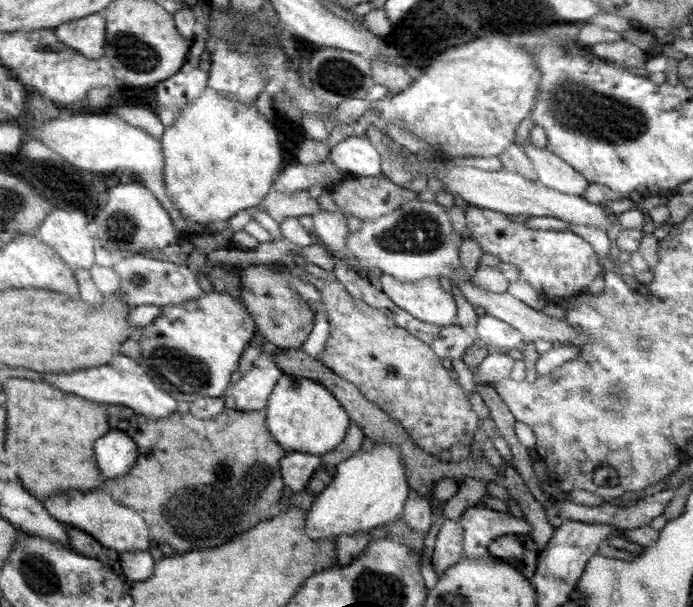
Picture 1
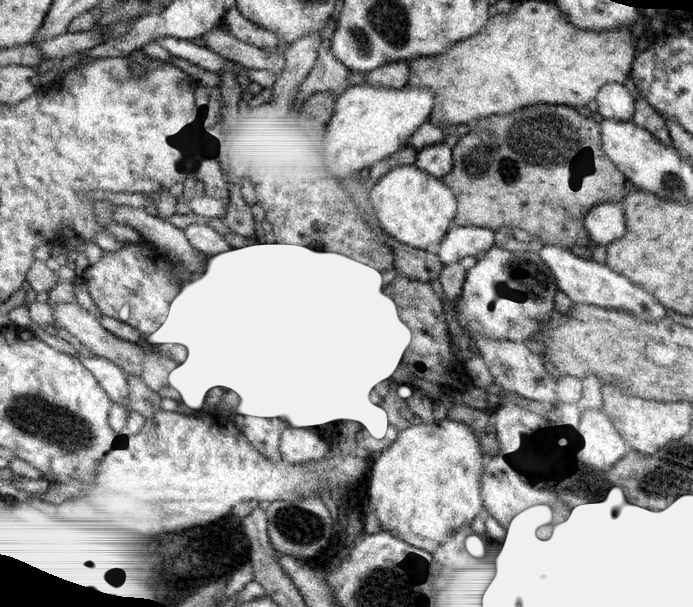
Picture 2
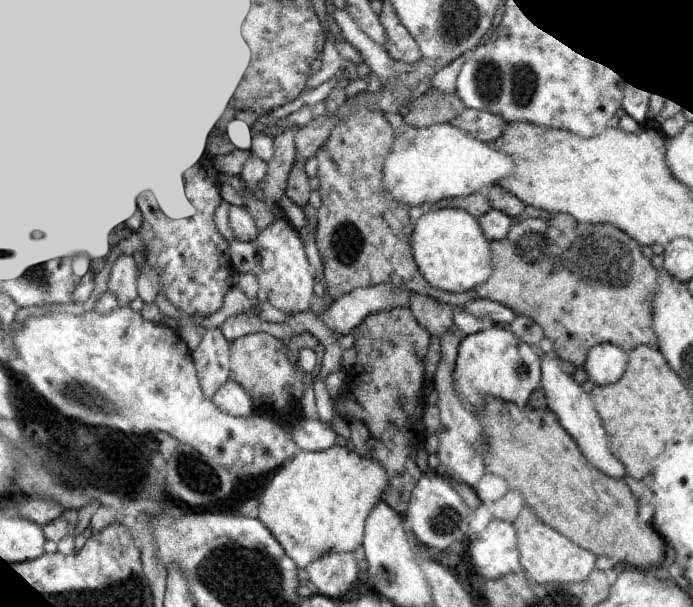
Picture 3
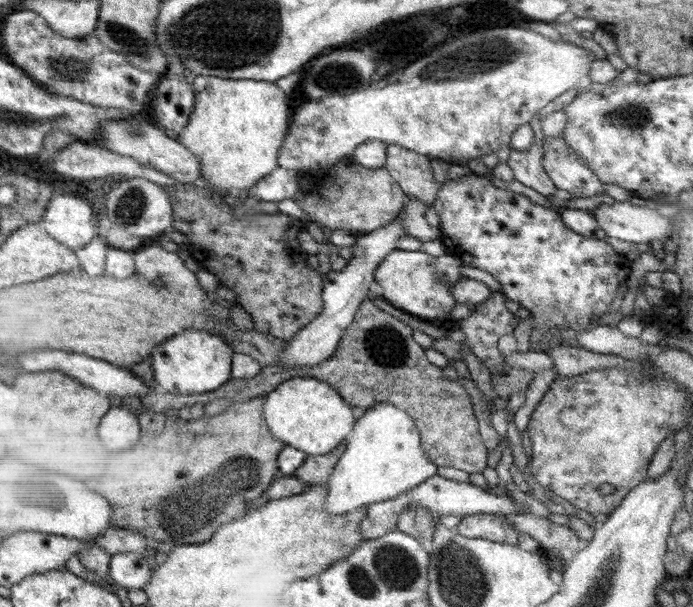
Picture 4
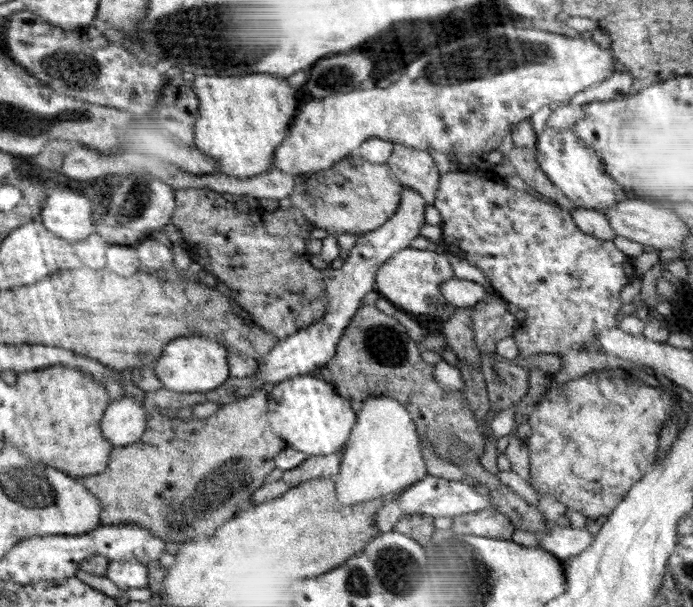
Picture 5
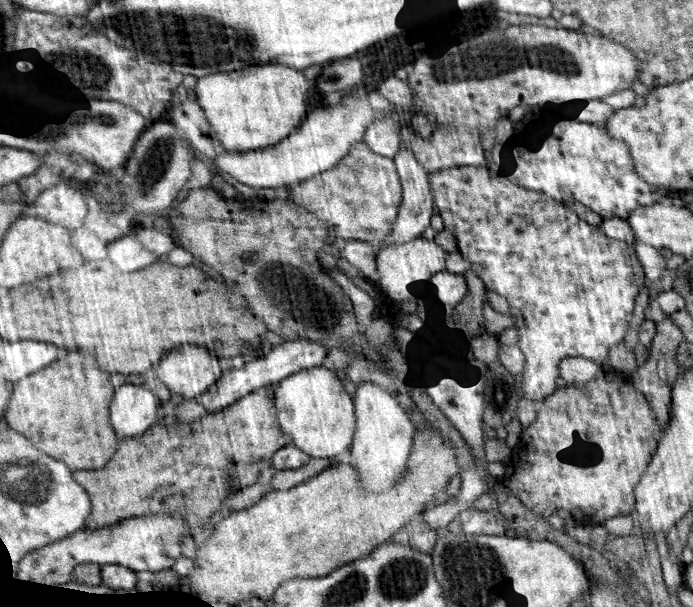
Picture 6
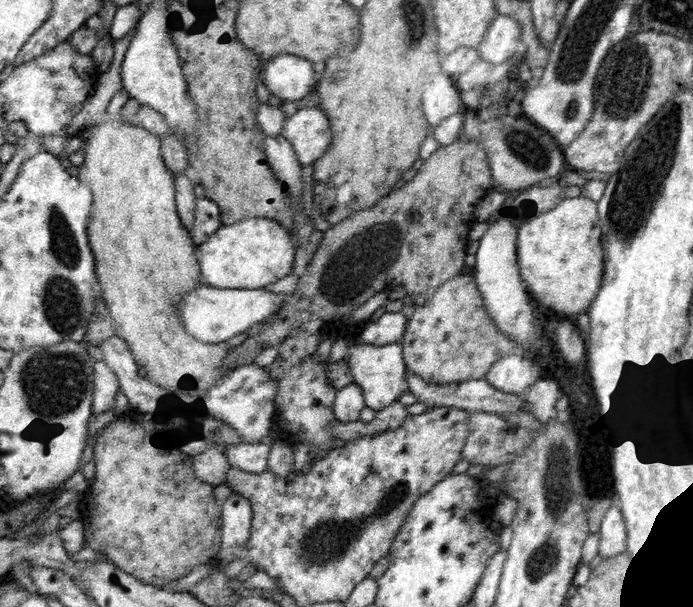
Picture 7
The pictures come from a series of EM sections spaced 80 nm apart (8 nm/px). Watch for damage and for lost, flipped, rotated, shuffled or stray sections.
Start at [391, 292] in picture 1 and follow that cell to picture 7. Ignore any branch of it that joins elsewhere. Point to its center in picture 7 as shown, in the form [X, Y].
[379, 370]

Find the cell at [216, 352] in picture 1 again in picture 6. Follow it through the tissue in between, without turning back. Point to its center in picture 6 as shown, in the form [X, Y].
[190, 371]

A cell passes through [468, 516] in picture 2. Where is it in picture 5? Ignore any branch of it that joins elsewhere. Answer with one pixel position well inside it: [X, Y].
[242, 119]

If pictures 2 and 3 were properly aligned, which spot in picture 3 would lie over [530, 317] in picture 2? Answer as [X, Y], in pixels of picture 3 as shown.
[501, 404]

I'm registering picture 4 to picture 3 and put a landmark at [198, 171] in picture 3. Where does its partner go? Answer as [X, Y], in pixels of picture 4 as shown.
[546, 299]

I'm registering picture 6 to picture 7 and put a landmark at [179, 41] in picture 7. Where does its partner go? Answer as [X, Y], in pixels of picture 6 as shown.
[121, 519]

